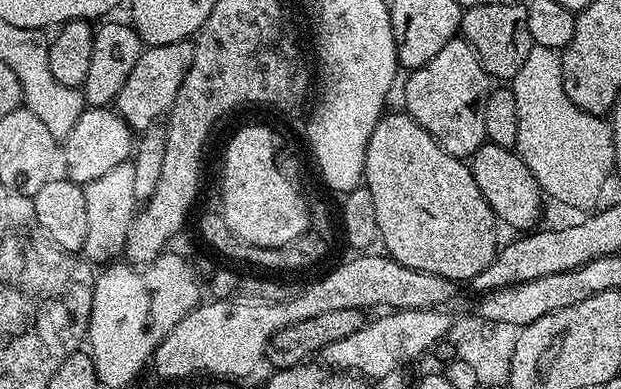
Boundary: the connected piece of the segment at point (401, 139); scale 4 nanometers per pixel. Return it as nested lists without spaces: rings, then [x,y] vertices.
[[[404,111],[391,112],[382,115],[371,134],[371,142],[367,142],[363,177],[364,187],[368,188],[375,201],[375,222],[380,243],[385,243],[384,251],[391,259],[411,270],[439,274],[454,282],[472,281],[497,257],[497,216],[487,198],[483,198],[479,186],[475,186],[472,167],[462,157],[447,154],[437,139]]]

